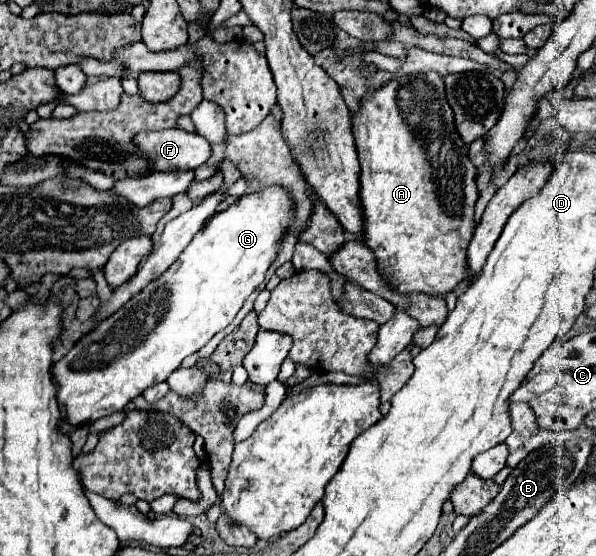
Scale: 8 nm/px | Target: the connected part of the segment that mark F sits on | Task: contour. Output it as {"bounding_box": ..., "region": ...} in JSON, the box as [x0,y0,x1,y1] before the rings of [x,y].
{"bounding_box":[134,128,210,172],"region":[[[180,128],[138,132],[134,144],[150,162],[150,170],[158,172],[196,170],[210,158],[210,144],[198,132]]]}

